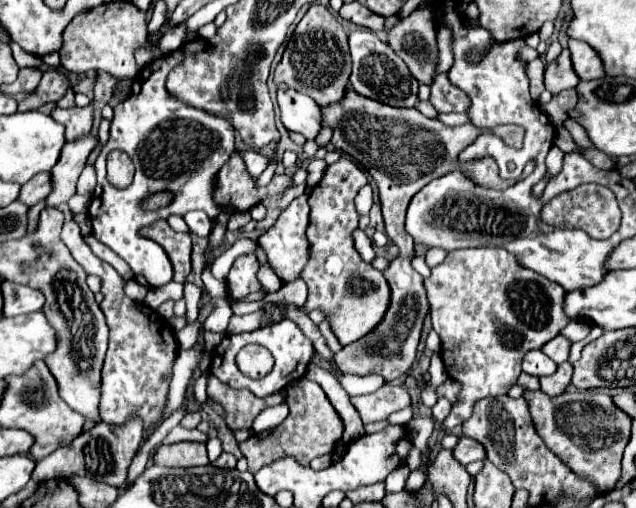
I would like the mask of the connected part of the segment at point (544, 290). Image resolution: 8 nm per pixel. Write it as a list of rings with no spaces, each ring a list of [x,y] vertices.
[[[502,247],[450,251],[424,279],[424,287],[430,301],[432,327],[442,339],[442,359],[448,377],[462,383],[460,401],[442,423],[444,431],[470,419],[478,399],[506,395],[522,371],[520,365],[526,351],[542,349],[558,365],[568,361],[572,343],[558,335],[570,323],[564,313],[566,291],[540,273],[522,267]]]

